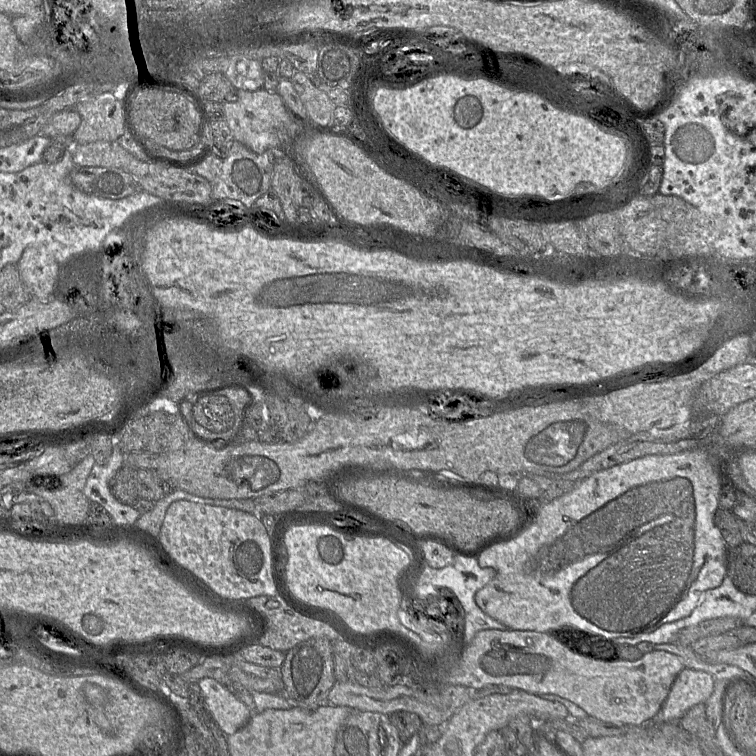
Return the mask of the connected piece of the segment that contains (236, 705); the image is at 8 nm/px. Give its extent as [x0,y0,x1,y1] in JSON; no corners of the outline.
[198,677,252,735]

